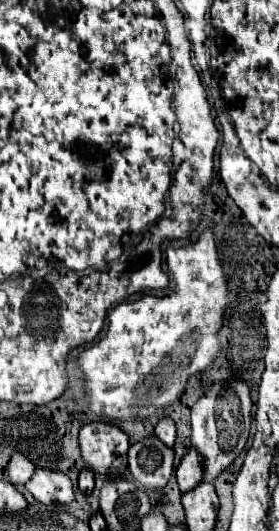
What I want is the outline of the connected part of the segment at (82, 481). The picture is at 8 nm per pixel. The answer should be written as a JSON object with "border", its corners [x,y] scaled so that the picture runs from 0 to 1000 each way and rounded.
{"border":[[[297,883],[290,891],[283,891],[283,925],[297,928],[297,932],[312,932],[312,928],[326,928],[333,925],[333,891],[319,887],[319,883]]]}

